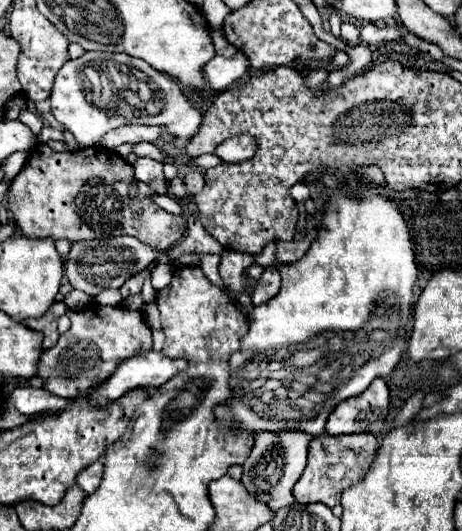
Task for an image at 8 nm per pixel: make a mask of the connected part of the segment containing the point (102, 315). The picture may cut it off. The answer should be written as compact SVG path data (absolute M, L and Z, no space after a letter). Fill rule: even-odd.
M92 304L86 310L68 310L66 314L72 322L70 330L60 336L54 348L42 354L38 364L38 374L46 380L46 390L62 398L80 398L86 390L102 384L116 370L118 362L138 350L152 348L152 330L140 310Z

